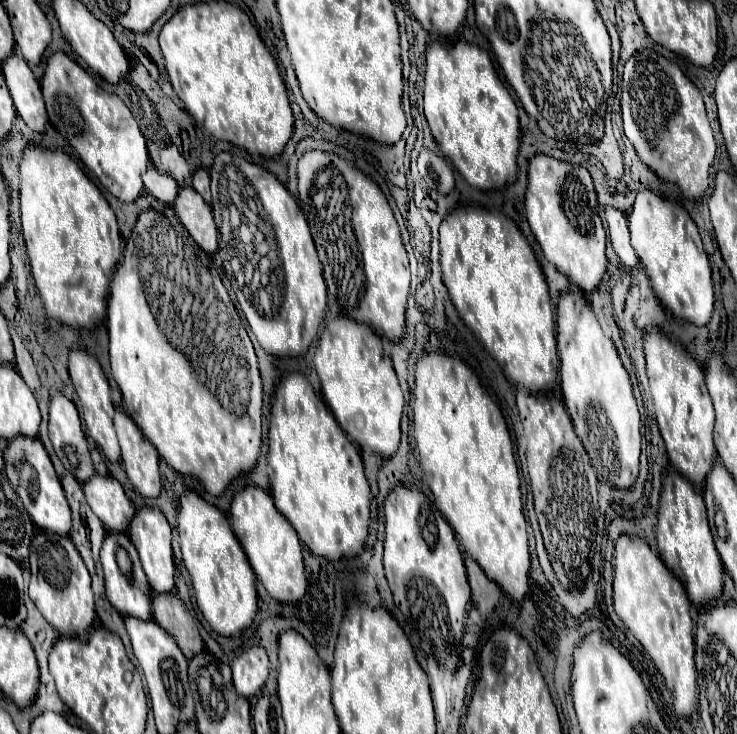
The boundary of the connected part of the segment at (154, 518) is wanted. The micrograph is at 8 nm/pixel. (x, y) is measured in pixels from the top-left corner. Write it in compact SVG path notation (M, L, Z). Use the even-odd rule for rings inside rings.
M157 507L137 509L137 513L129 525L129 537L135 545L135 549L139 551L143 571L145 571L153 591L161 591L161 593L173 591L173 587L175 587L175 579L173 579L175 563L173 563L173 549L171 549L171 527L169 527L165 515L161 513L161 509L157 509Z

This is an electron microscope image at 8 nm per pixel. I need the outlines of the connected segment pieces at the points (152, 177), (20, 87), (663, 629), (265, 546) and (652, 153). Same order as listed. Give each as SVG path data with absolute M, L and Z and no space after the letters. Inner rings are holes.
M149 167L143 173L143 183L145 183L147 193L151 193L155 199L159 199L167 205L173 205L173 199L179 191L179 185L171 175L159 171L157 167Z
M13 51L3 61L1 71L3 71L3 77L7 79L7 87L11 91L17 113L25 119L25 123L33 131L41 133L47 123L47 111L45 111L41 87L33 71L29 69L27 61L17 51Z
M621 535L615 543L615 575L613 575L613 601L615 611L625 623L625 627L641 641L645 651L655 661L657 669L665 677L665 685L671 689L675 699L675 711L683 715L691 715L698 705L699 689L697 685L697 669L695 665L695 641L693 641L693 619L691 619L691 603L681 581L667 569L657 551L653 551L643 539Z
M247 485L239 493L235 493L231 501L231 525L247 553L247 559L265 585L269 595L281 603L295 603L305 595L307 581L305 581L305 565L303 565L303 547L291 523L277 511L271 495L257 487Z
M645 49L635 53L623 69L623 83L621 83L621 113L623 113L623 127L627 139L637 149L641 161L653 169L661 179L677 183L685 197L699 199L705 195L709 187L709 169L715 159L715 139L707 119L705 103L701 91L695 87L693 81L681 71L681 67L653 49Z

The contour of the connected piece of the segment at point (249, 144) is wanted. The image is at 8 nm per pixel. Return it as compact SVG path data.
M227 1L185 5L165 23L159 45L177 97L213 137L265 157L285 149L293 133L287 89L273 55L245 11Z

